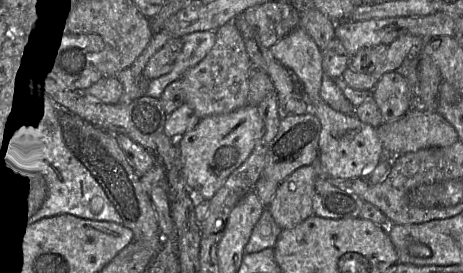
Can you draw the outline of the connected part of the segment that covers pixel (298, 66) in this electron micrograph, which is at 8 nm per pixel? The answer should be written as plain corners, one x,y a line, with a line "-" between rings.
300,27
269,48
272,56
298,77
309,102
321,101
323,50

